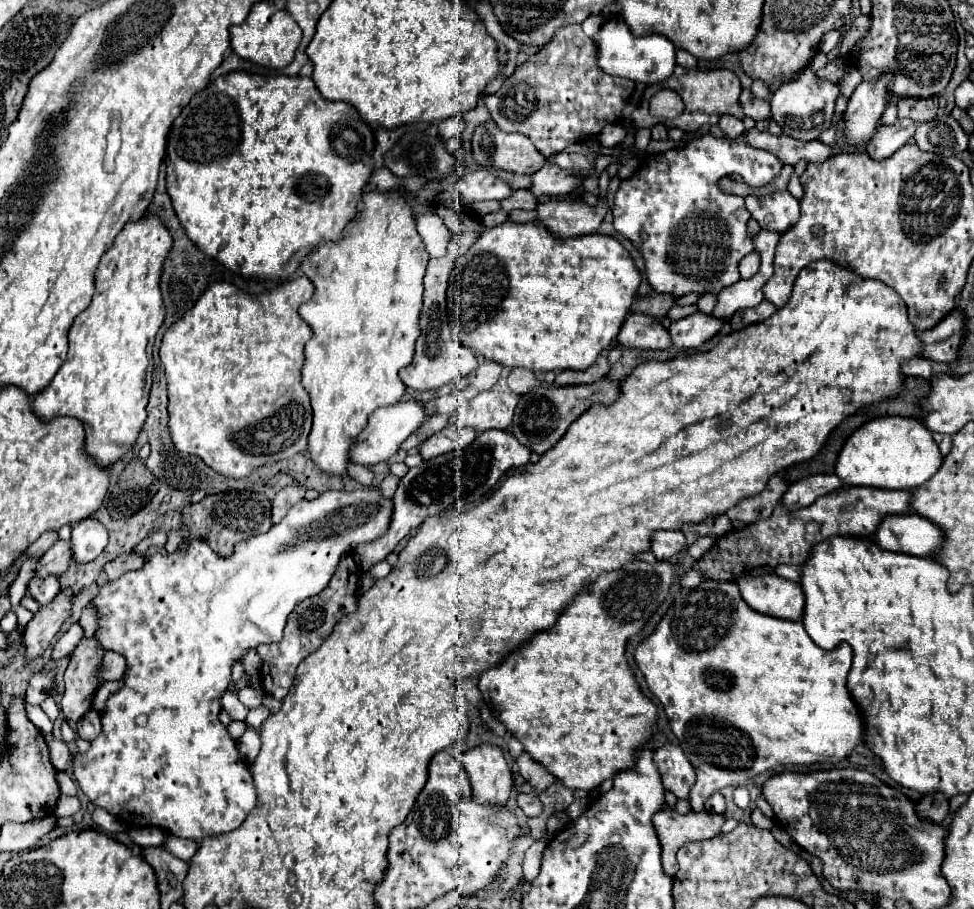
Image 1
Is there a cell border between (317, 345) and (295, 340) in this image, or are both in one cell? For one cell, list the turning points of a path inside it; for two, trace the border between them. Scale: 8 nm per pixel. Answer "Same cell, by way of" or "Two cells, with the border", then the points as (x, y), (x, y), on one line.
Two cells, with the border (306, 302), (299, 307), (298, 312), (301, 319), (311, 328), (312, 337), (307, 341), (304, 348), (306, 361), (302, 368), (302, 382)

